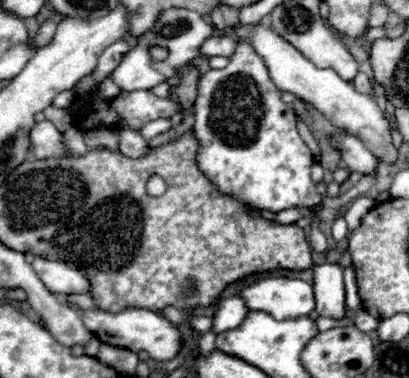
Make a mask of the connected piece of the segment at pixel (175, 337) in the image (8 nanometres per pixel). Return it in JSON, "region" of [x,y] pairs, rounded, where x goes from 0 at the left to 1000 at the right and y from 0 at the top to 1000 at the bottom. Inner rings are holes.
{"region":[[[313,812],[313,817],[298,817],[289,828],[254,823],[254,817],[215,817],[215,823],[200,823],[200,844],[205,844],[205,860],[249,907],[308,918],[308,923],[323,923],[328,934],[362,929],[367,944],[381,955],[411,955],[411,950],[430,944],[430,934],[440,929],[440,913],[445,913],[435,870],[411,844],[401,844],[391,828],[377,828],[362,817]]]}

